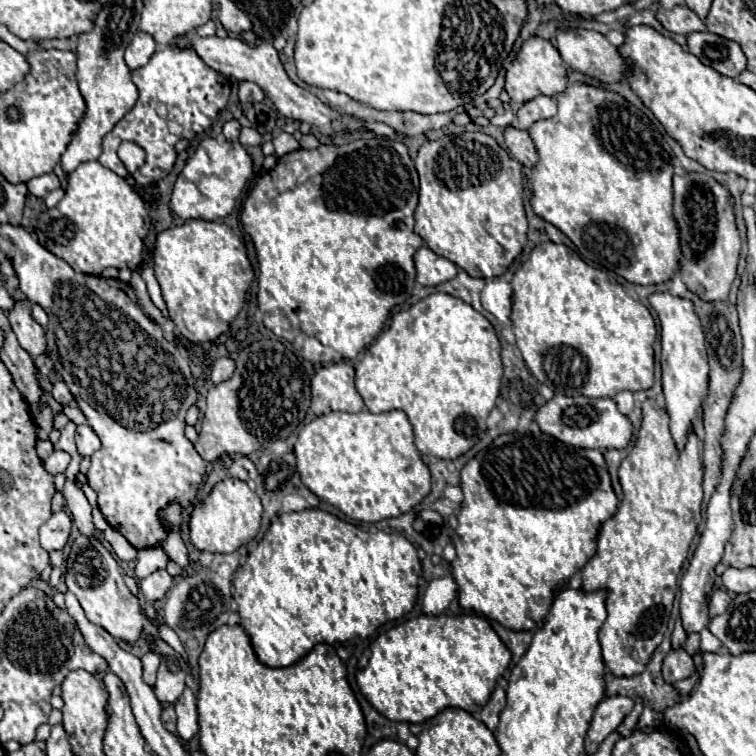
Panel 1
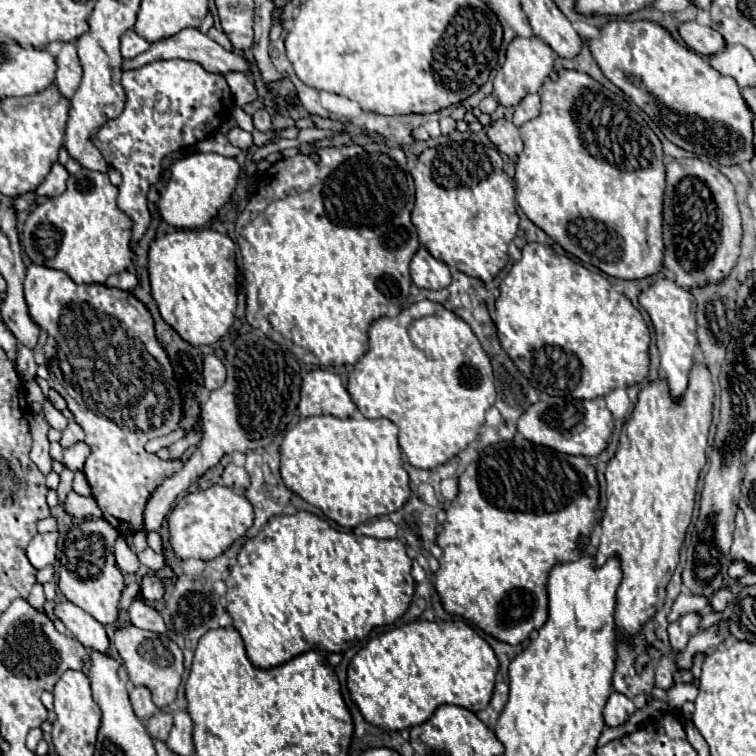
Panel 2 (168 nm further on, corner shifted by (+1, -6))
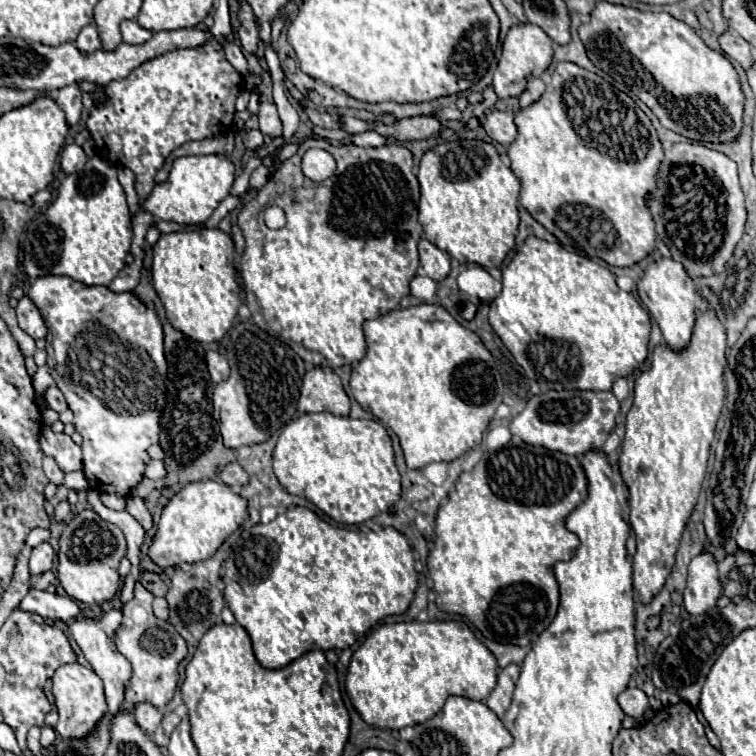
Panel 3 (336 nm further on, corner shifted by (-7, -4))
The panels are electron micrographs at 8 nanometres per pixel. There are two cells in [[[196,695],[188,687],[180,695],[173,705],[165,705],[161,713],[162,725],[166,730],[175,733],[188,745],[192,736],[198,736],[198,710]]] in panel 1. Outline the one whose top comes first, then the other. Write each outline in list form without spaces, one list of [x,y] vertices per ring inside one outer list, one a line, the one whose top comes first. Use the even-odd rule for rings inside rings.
[[[185,687],[180,698],[173,704],[177,717],[177,730],[175,735],[177,735],[185,745],[188,745],[188,740],[190,740],[192,736],[196,738],[199,733],[196,702],[196,695],[190,688]]]
[[[165,705],[161,713],[162,725],[166,730],[175,733],[177,730],[177,717],[173,705]]]

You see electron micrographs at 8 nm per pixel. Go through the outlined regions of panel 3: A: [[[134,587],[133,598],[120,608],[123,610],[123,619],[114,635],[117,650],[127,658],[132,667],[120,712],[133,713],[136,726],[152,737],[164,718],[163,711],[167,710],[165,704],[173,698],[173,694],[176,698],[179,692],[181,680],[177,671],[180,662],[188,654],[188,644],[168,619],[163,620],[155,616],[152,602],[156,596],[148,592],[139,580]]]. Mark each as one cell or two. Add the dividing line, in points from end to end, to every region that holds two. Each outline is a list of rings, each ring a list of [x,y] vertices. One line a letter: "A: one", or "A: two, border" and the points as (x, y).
A: two, border (162, 711), (151, 703), (140, 702), (132, 710), (133, 712)

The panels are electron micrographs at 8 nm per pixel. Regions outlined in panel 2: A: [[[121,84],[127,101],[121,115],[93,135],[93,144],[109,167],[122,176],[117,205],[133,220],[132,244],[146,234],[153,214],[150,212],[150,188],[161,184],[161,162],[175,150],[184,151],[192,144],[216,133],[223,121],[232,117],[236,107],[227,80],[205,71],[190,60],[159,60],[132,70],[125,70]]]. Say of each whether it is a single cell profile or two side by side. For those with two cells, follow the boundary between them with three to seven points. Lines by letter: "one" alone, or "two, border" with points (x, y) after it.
A: one

